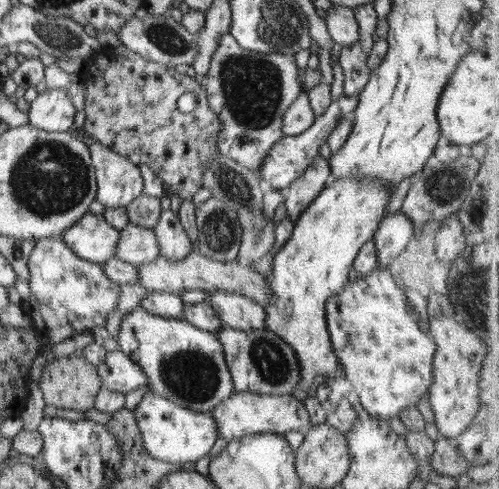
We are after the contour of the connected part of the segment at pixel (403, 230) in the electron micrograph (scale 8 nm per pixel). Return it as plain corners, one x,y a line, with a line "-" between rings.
401,211
387,215
377,227
373,239
378,250
378,266
387,267
408,245
416,228

